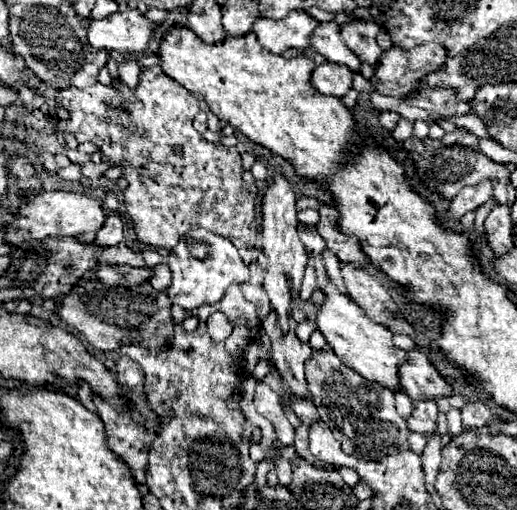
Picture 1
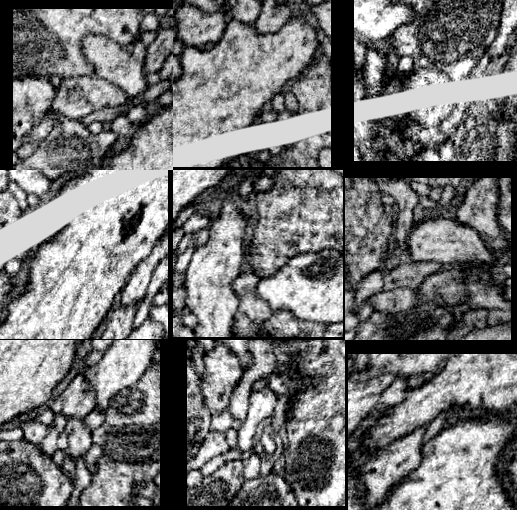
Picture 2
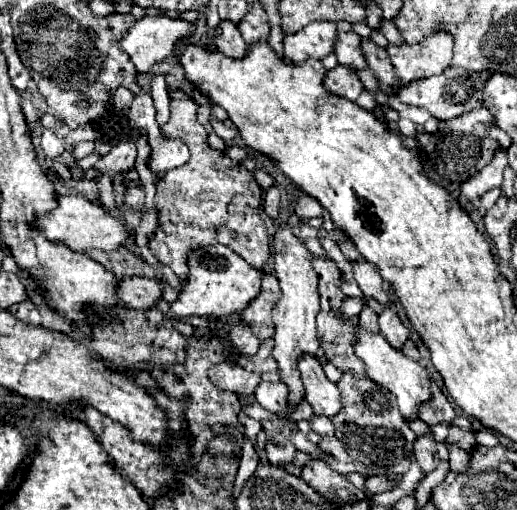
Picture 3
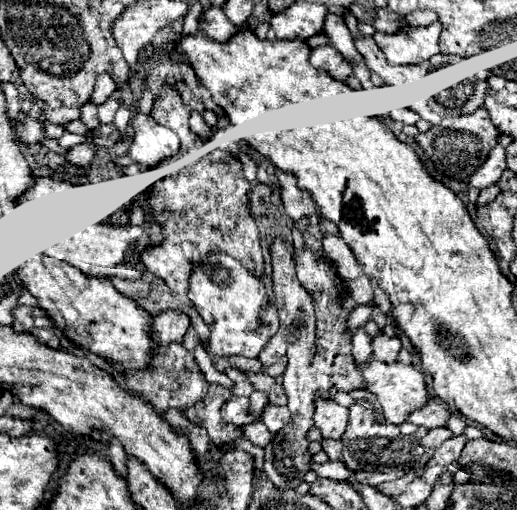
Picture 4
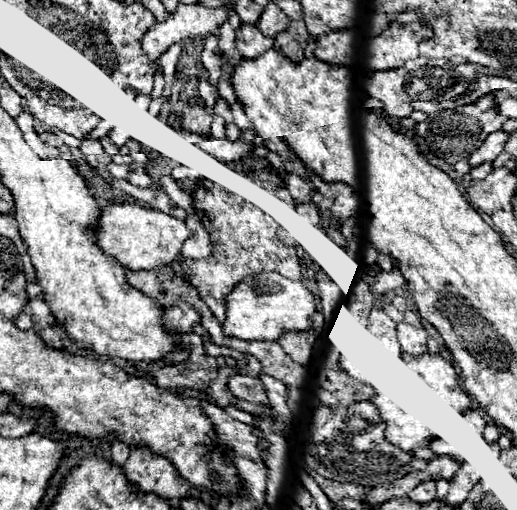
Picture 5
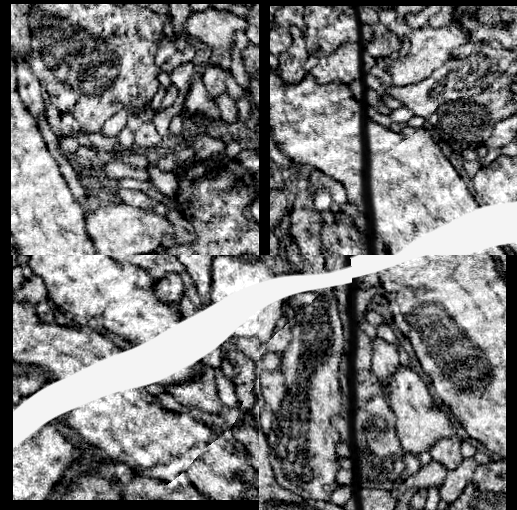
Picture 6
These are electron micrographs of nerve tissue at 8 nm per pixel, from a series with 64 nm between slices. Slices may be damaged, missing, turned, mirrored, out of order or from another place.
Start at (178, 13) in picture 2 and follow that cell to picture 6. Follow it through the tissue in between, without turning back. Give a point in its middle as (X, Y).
(347, 68)

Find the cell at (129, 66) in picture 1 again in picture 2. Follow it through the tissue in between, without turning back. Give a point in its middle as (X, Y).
(372, 78)

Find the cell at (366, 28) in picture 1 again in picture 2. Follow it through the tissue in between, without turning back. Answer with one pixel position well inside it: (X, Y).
(166, 40)

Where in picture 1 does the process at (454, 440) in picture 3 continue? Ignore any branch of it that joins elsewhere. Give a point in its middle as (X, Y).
(475, 415)

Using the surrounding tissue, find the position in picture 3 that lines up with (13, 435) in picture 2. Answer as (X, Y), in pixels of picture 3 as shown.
(488, 435)

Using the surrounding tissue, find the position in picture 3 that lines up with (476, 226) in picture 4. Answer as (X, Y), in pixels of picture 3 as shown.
(481, 227)

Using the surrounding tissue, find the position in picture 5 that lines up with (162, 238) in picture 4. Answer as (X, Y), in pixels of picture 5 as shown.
(202, 245)

